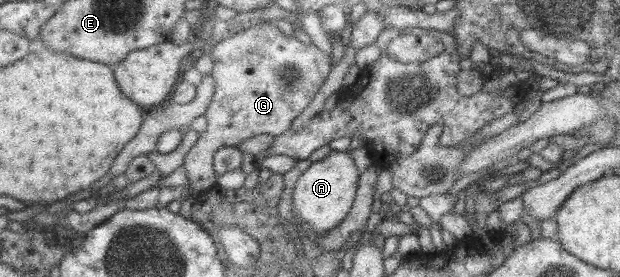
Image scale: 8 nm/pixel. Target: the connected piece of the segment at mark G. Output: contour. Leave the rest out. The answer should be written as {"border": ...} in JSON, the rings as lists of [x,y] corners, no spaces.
{"border":[[[273,23],[228,35],[215,44],[210,57],[213,70],[209,75],[215,79],[215,92],[204,114],[207,130],[199,134],[183,163],[196,193],[218,183],[213,164],[218,150],[238,146],[261,133],[276,137],[290,130],[291,121],[308,107],[333,66],[332,55],[284,34]]]}

